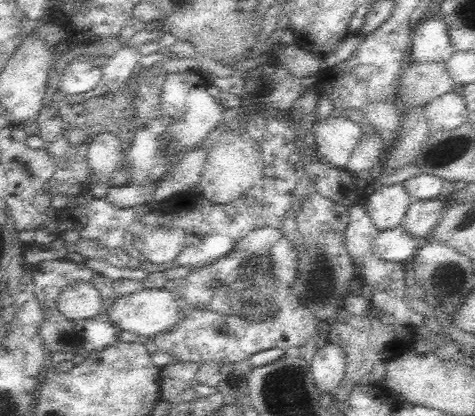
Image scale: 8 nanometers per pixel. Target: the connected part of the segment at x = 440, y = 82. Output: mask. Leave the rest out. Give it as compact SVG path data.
M410 63L398 79L398 99L406 107L426 105L432 99L454 89L454 81L448 75L444 63Z

